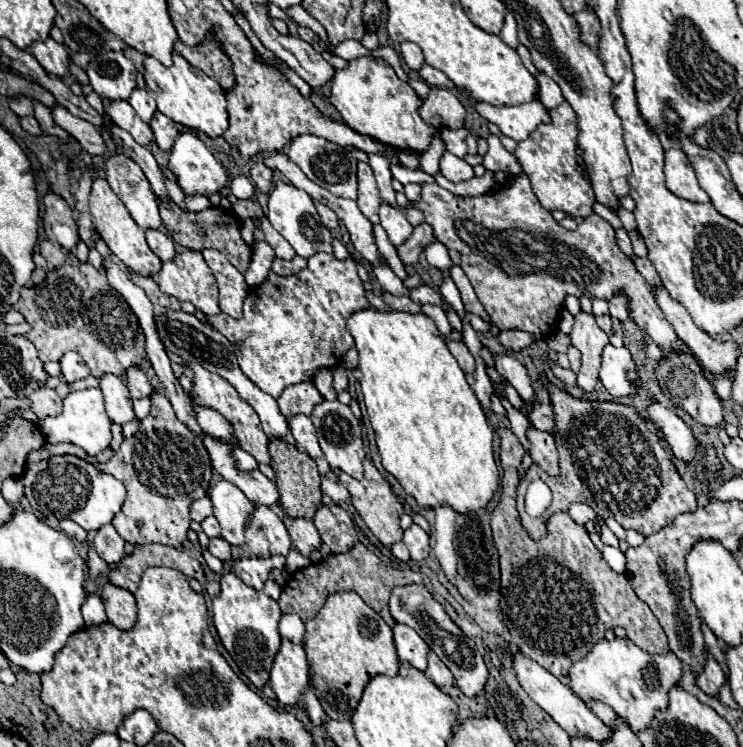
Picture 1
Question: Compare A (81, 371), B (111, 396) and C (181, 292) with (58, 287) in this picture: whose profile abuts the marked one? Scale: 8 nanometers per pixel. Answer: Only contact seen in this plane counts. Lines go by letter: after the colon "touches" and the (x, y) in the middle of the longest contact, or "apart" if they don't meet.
A: touches (80, 356)
B: touches (110, 373)
C: apart

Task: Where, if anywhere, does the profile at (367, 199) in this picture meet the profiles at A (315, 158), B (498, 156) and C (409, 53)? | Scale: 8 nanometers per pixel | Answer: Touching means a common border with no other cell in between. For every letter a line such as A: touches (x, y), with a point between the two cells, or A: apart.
A: touches (356, 181)
B: apart
C: apart

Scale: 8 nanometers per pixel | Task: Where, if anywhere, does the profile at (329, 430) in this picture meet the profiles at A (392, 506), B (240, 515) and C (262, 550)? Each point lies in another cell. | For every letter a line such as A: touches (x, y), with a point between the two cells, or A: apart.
A: touches (351, 475)
B: apart
C: apart

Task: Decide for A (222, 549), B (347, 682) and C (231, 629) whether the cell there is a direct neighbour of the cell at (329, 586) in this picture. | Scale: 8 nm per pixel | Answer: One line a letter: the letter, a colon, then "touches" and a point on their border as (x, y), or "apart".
A: apart
B: touches (361, 599)
C: touches (279, 606)

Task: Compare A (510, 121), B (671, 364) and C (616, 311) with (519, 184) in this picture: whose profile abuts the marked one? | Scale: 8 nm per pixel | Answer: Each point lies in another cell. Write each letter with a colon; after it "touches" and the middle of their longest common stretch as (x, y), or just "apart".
A: apart
B: touches (678, 354)
C: touches (628, 306)

